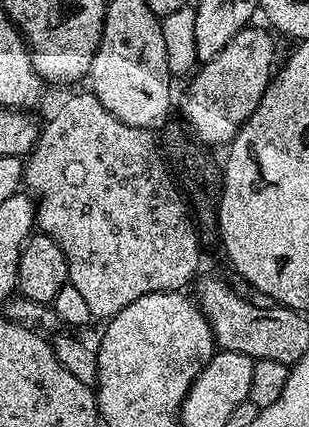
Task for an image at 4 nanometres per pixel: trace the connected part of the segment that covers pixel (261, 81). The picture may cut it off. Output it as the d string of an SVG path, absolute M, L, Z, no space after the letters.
M254 27L242 28L240 34L236 34L236 38L232 38L232 42L228 42L228 46L224 46L224 50L216 54L216 58L205 61L193 73L194 81L186 88L181 119L188 125L194 139L203 146L229 145L247 118L256 110L256 106L260 106L260 98L270 85L276 68L275 37L265 27Z

